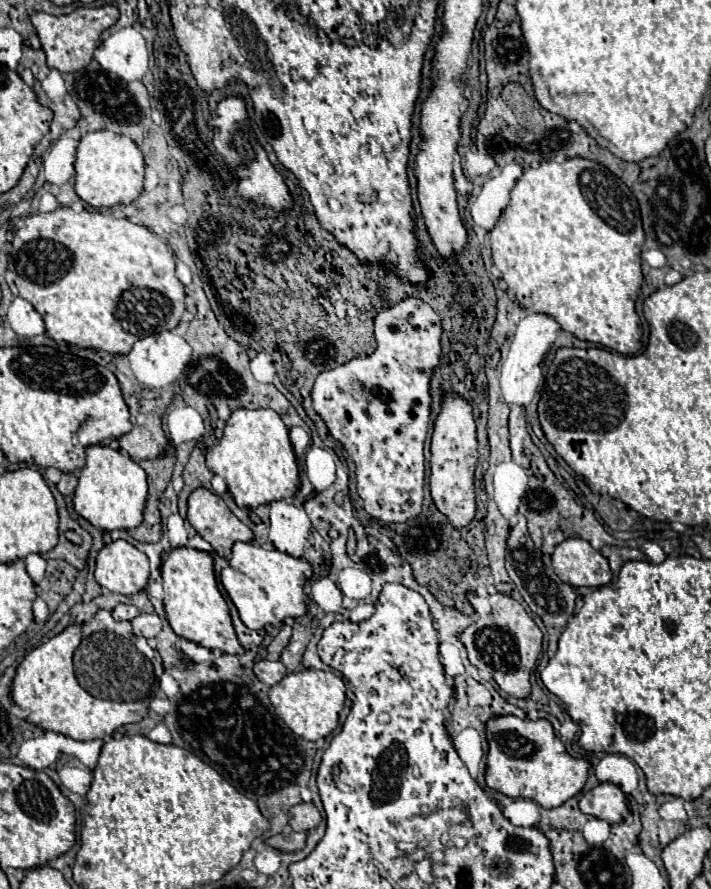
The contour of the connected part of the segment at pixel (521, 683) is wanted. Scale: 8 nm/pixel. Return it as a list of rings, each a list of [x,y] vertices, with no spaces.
[[[474,591],[466,593],[466,599],[474,607],[478,619],[458,633],[458,639],[468,651],[468,659],[478,669],[488,669],[498,683],[498,687],[512,697],[530,695],[530,671],[542,651],[542,631],[526,613],[526,609],[514,601],[510,595],[478,595]]]

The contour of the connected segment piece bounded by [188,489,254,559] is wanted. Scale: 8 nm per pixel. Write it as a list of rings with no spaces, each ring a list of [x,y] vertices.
[[[196,489],[188,497],[188,521],[224,559],[230,559],[236,541],[254,539],[252,529],[226,507],[220,495],[208,489]]]

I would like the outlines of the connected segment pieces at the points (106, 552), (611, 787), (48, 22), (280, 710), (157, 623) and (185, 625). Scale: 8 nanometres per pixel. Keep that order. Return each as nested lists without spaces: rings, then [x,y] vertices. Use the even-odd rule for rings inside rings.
[[[124,539],[112,541],[98,553],[94,577],[112,593],[134,595],[148,583],[148,557]]]
[[[600,783],[594,789],[586,791],[580,799],[580,811],[608,823],[616,823],[624,819],[628,809],[626,795],[614,783]]]
[[[112,5],[80,7],[68,15],[58,15],[58,17],[48,15],[48,13],[34,13],[32,15],[32,25],[36,27],[42,49],[46,51],[48,65],[62,71],[62,73],[84,69],[92,59],[92,53],[100,41],[100,35],[108,27],[112,27],[116,21],[118,21],[118,9]]]
[[[302,669],[298,673],[288,673],[280,683],[270,687],[270,703],[274,705],[278,717],[306,741],[324,739],[338,727],[338,713],[344,707],[344,699],[346,685],[342,677],[332,671]]]
[[[156,613],[152,615],[138,615],[136,619],[132,619],[132,627],[136,635],[142,635],[146,639],[152,639],[158,635],[158,629],[162,629],[162,621]]]
[[[192,547],[170,549],[166,561],[162,563],[162,583],[164,583],[164,611],[170,627],[176,635],[190,639],[208,649],[220,649],[224,653],[244,651],[236,639],[228,605],[218,591],[214,577],[214,563],[210,553]]]

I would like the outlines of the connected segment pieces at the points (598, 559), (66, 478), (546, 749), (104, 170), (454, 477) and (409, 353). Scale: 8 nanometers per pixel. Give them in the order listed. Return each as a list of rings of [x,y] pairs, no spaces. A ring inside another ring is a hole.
[[[580,537],[556,545],[552,565],[556,575],[572,587],[602,587],[612,581],[608,559]]]
[[[62,473],[62,479],[58,481],[56,489],[58,489],[62,495],[72,495],[74,489],[76,489],[76,485],[78,485],[78,479],[76,479],[74,473]]]
[[[500,715],[490,717],[486,721],[486,741],[488,741],[488,755],[486,755],[486,785],[490,789],[496,789],[508,797],[530,797],[544,809],[554,809],[574,797],[588,779],[588,767],[590,763],[584,759],[574,759],[566,753],[562,741],[554,737],[554,727],[548,719],[536,719],[530,721],[518,719],[516,715]]]
[[[92,131],[86,133],[78,141],[76,149],[76,193],[88,205],[100,207],[114,207],[114,205],[128,205],[142,193],[144,183],[144,159],[138,145],[112,131]]]
[[[458,395],[444,397],[442,411],[434,421],[432,443],[430,443],[430,493],[434,505],[448,521],[462,529],[466,527],[476,515],[476,501],[474,501],[474,469],[478,463],[476,451],[476,425],[472,419],[472,407]]]
[[[410,295],[402,301],[398,301],[396,305],[386,305],[382,307],[382,311],[374,317],[374,331],[376,331],[376,351],[366,357],[366,359],[352,359],[346,365],[340,365],[336,369],[324,371],[316,377],[314,387],[312,387],[312,405],[314,411],[324,419],[326,427],[330,429],[332,437],[338,439],[344,449],[348,451],[348,455],[352,457],[352,461],[356,463],[356,485],[358,485],[358,495],[364,501],[364,509],[386,523],[400,523],[400,521],[408,521],[412,517],[416,517],[422,509],[422,497],[424,497],[424,441],[428,435],[428,423],[430,423],[430,405],[432,405],[432,397],[430,397],[430,381],[432,381],[432,373],[434,369],[440,365],[440,355],[442,355],[442,319],[438,317],[438,313],[424,303],[422,299]]]

